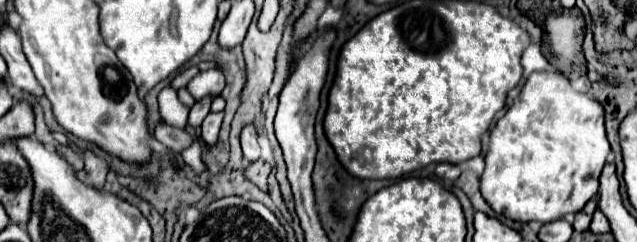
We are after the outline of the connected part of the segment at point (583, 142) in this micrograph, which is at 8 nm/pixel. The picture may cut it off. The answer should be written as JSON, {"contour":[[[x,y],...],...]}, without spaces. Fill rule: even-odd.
{"contour":[[[556,70],[534,72],[528,76],[520,96],[490,130],[486,170],[480,180],[484,200],[494,212],[516,222],[552,222],[566,214],[580,212],[598,194],[598,176],[608,160],[610,144],[604,130],[604,108],[600,102],[576,92],[568,78]]]}

